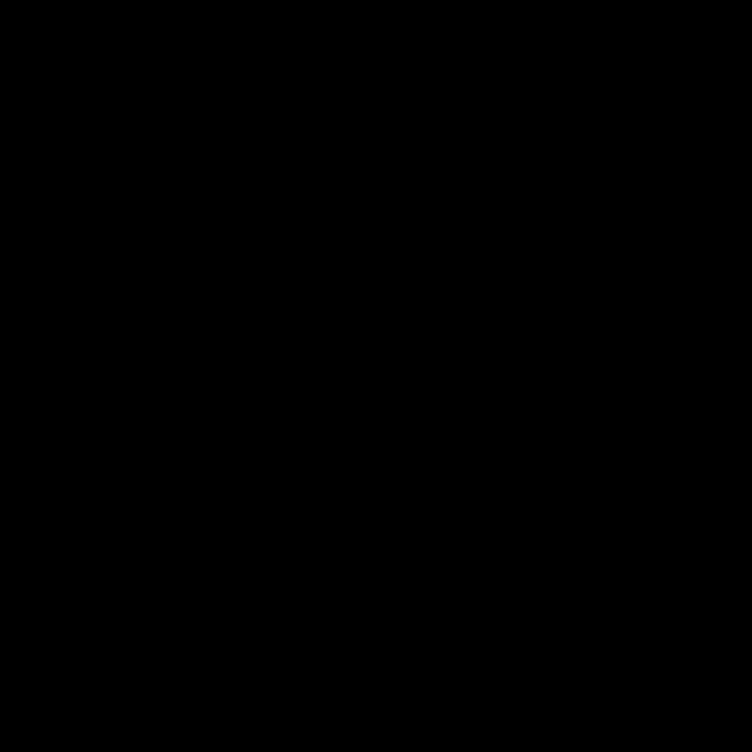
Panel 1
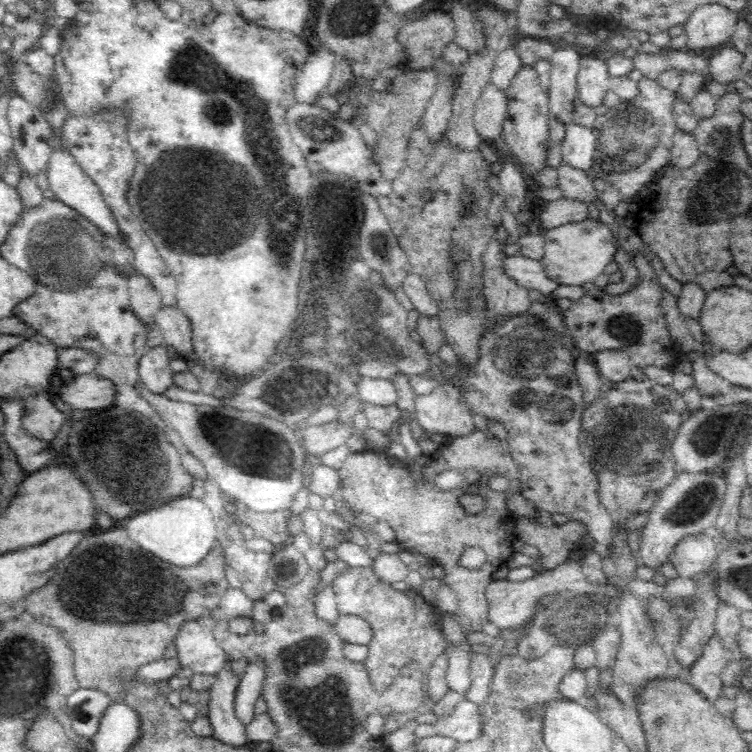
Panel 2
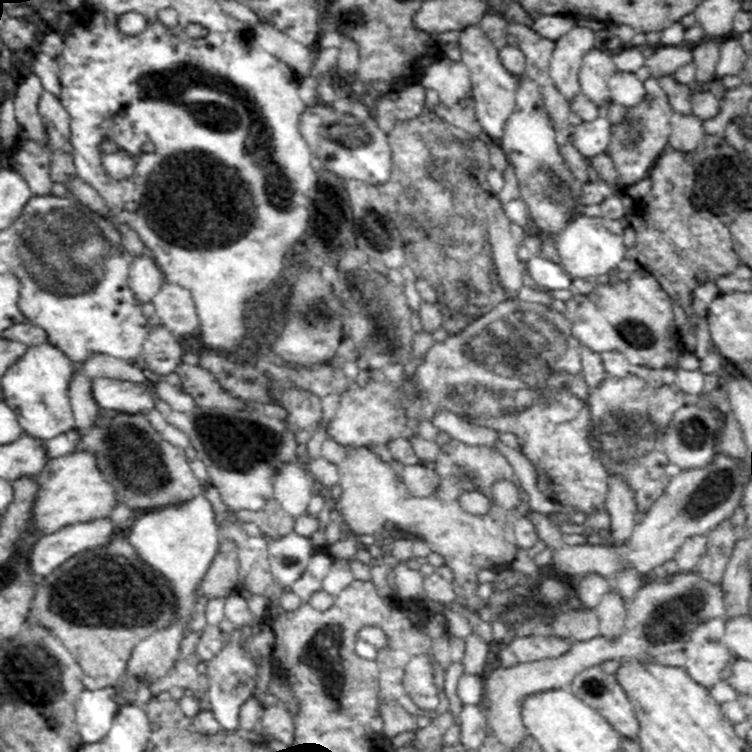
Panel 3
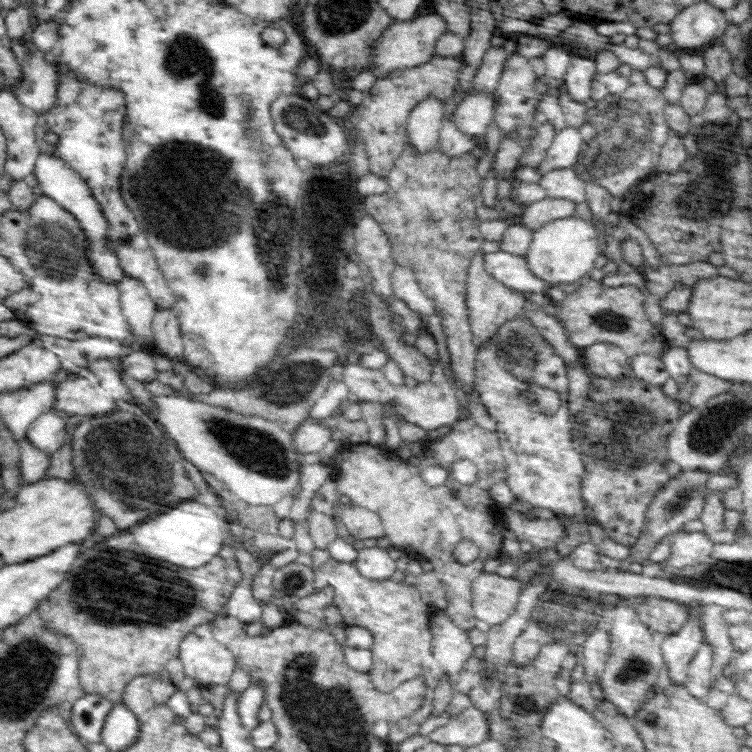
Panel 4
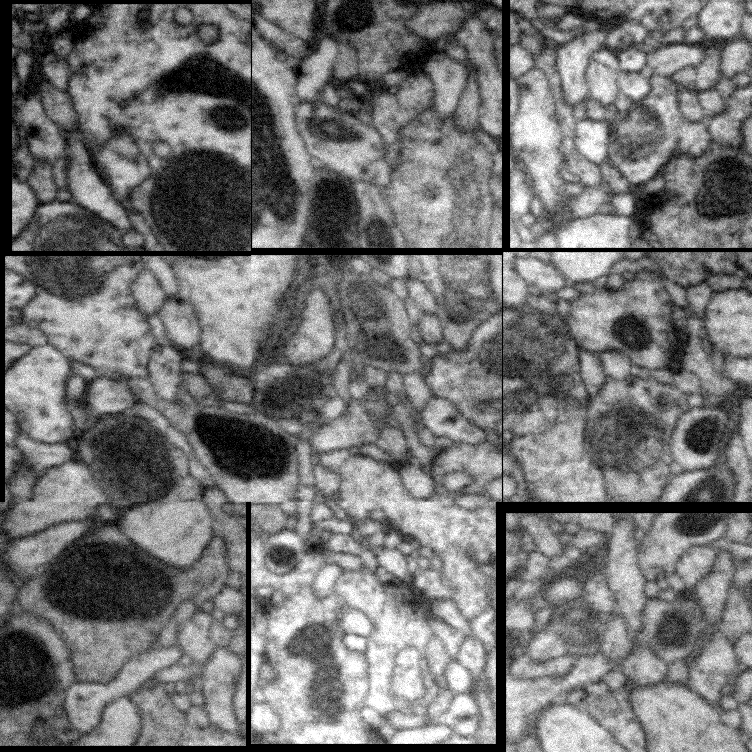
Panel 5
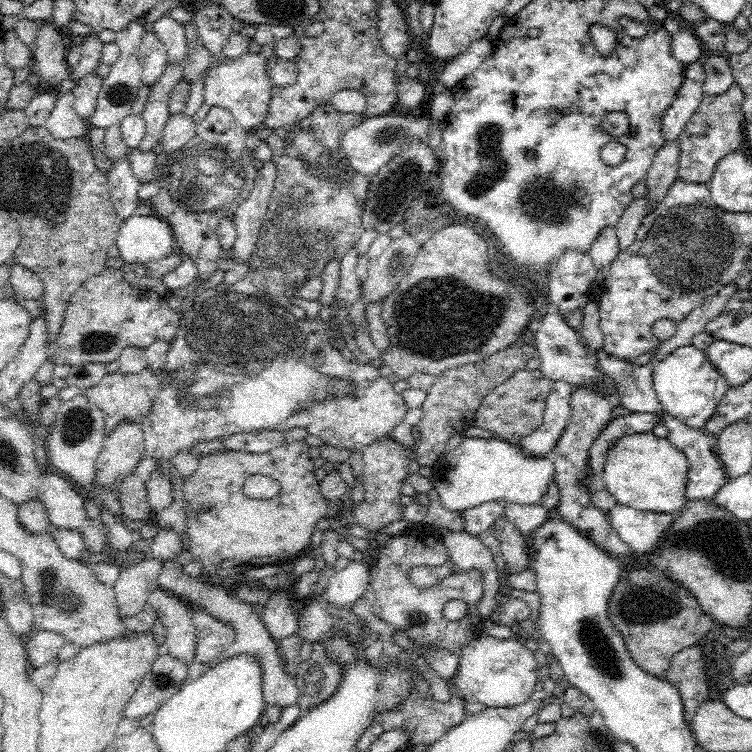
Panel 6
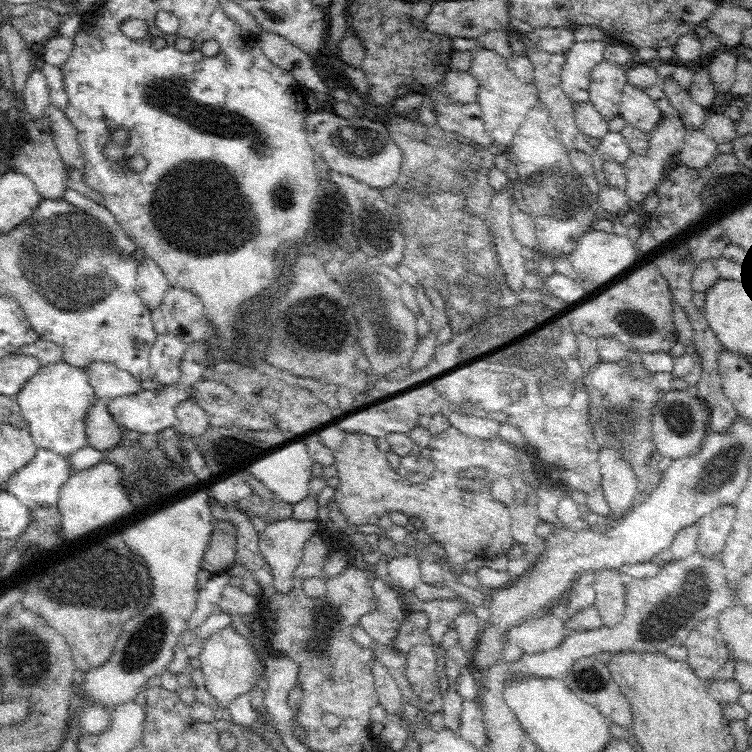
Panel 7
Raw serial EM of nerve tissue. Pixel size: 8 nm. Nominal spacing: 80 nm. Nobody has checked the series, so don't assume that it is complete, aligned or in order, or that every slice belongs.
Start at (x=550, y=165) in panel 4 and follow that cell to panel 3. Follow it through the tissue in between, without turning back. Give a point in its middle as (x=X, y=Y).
(x=590, y=140)

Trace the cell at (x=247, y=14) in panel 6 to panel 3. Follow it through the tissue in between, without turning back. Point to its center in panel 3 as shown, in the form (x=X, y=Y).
(x=446, y=16)

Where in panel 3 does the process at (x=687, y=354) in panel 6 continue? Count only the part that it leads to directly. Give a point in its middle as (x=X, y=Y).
(x=35, y=388)

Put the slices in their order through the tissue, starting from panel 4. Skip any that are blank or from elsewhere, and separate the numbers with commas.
4, 2, 5, 3, 7, 6

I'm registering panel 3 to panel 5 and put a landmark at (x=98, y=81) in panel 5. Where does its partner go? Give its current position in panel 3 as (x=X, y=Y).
(x=87, y=78)

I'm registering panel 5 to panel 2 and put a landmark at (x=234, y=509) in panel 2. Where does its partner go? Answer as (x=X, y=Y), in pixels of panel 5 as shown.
(x=228, y=503)

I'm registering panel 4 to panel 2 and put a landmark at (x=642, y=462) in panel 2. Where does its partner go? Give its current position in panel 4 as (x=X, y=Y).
(x=634, y=456)

